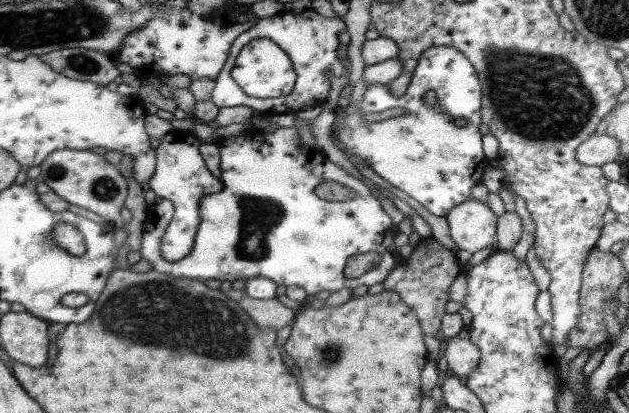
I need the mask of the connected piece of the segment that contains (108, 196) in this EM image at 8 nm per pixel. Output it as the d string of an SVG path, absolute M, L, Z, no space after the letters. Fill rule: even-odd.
M55 150L47 155L40 164L40 181L55 191L63 200L97 212L108 222L108 227L114 231L121 230L127 224L121 217L121 208L128 195L126 178L120 173L118 167L109 163L101 154L87 150Z

